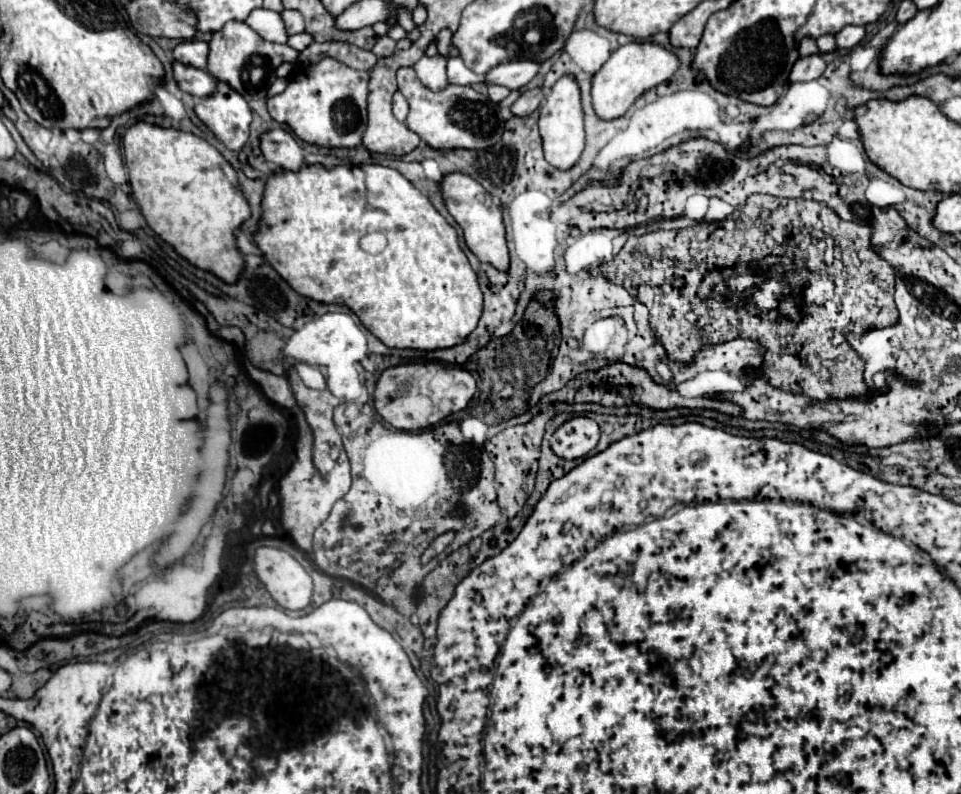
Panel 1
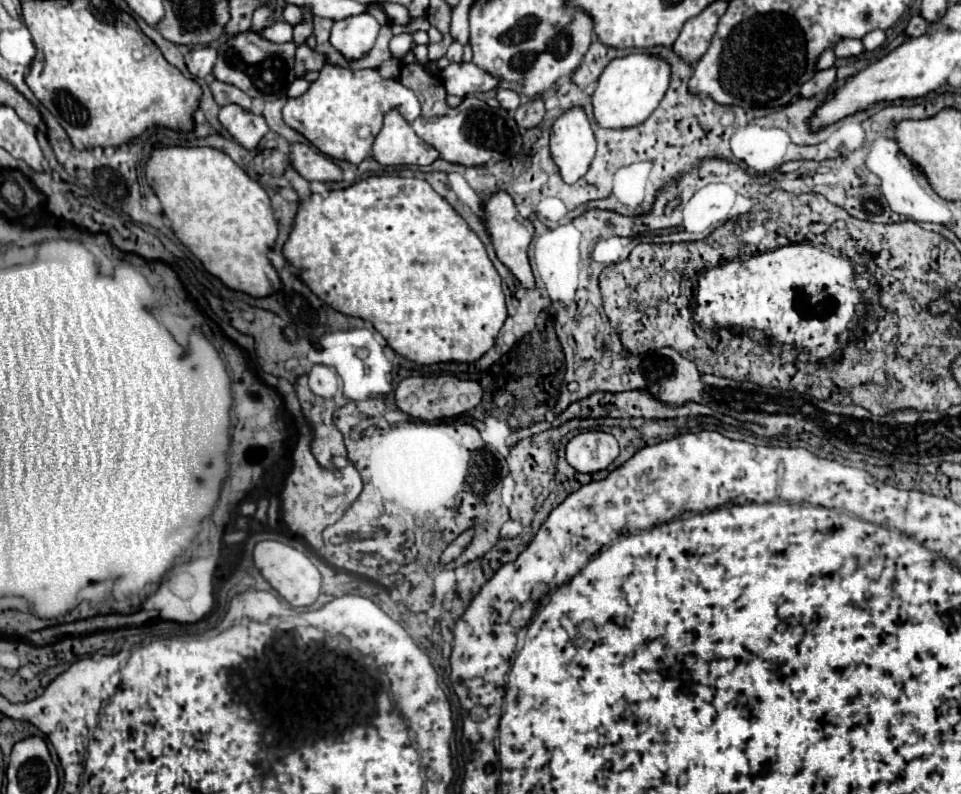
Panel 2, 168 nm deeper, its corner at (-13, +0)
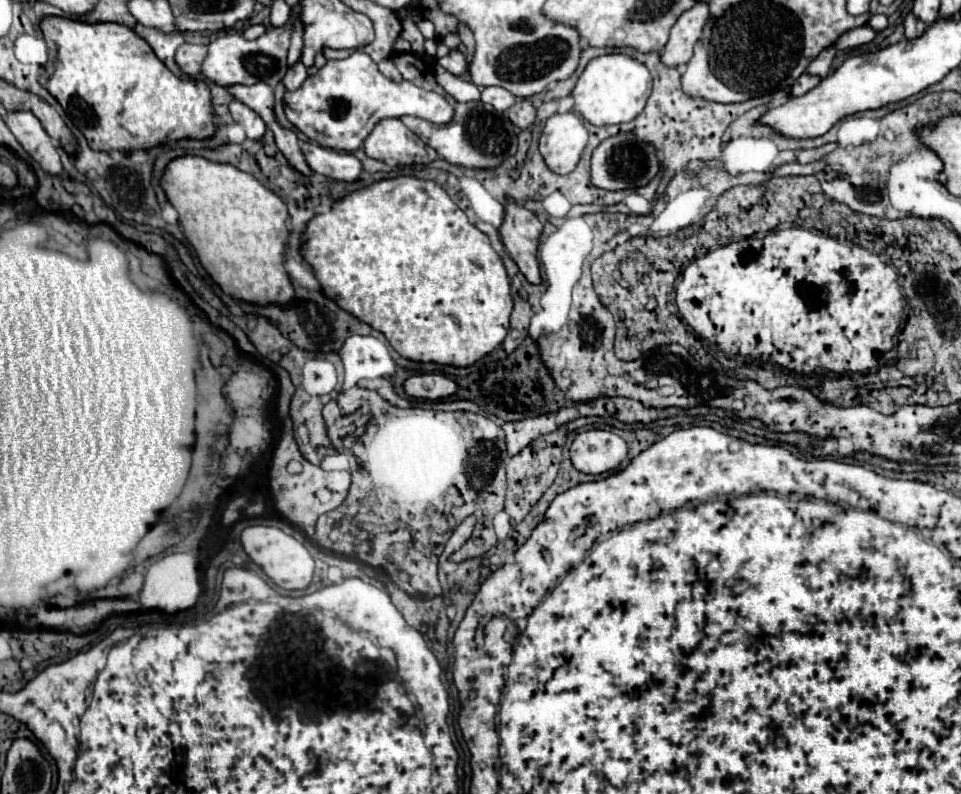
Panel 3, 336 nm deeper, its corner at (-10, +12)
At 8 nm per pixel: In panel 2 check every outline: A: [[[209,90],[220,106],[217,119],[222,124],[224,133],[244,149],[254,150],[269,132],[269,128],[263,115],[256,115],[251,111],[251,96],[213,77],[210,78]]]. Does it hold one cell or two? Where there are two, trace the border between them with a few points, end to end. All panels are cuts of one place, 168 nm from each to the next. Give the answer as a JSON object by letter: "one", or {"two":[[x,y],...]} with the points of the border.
{"A":{"two":[[220,106],[234,103],[250,110]]}}

